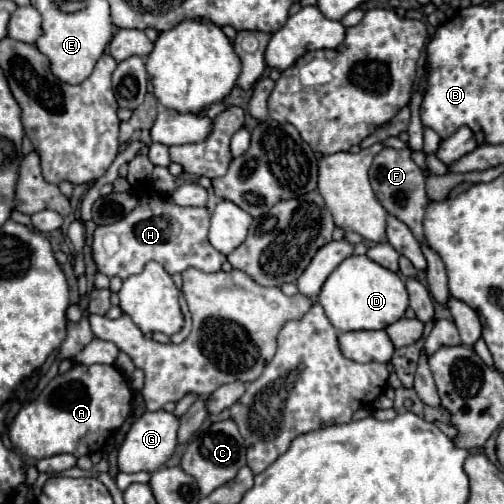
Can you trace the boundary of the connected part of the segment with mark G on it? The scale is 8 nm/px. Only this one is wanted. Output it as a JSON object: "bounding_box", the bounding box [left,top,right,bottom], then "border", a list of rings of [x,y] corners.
{"bounding_box":[118,409,180,473],"border":[[[164,409],[146,411],[140,419],[134,421],[130,431],[126,433],[122,447],[118,449],[118,469],[124,473],[138,473],[138,471],[154,473],[156,469],[160,469],[176,451],[178,427],[180,419],[174,413],[168,413]]]}

